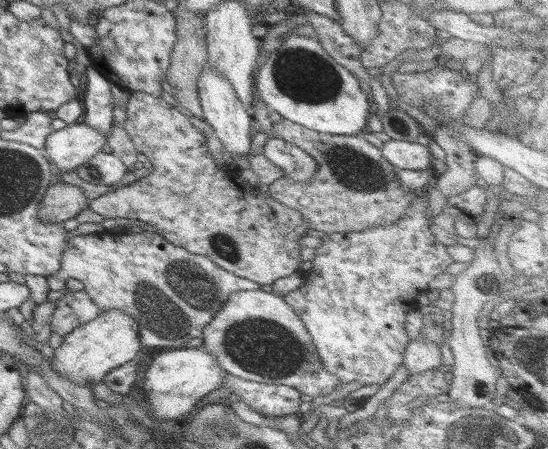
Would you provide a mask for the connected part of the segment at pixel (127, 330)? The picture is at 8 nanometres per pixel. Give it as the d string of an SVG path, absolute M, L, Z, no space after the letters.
M110 309L64 335L49 362L59 377L89 388L102 381L112 369L131 361L142 349L134 319L118 309Z

